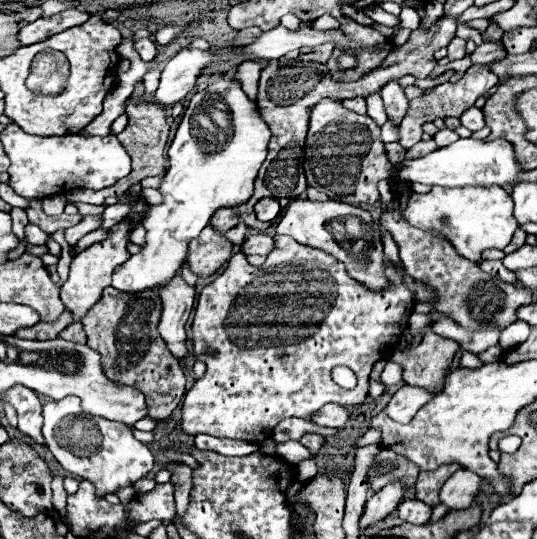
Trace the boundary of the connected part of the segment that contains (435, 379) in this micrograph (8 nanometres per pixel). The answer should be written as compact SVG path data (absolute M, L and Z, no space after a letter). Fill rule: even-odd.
M425 332L419 346L409 352L393 352L391 358L403 366L403 380L413 386L441 388L445 364L453 360L459 350L459 342L443 338L435 332Z

